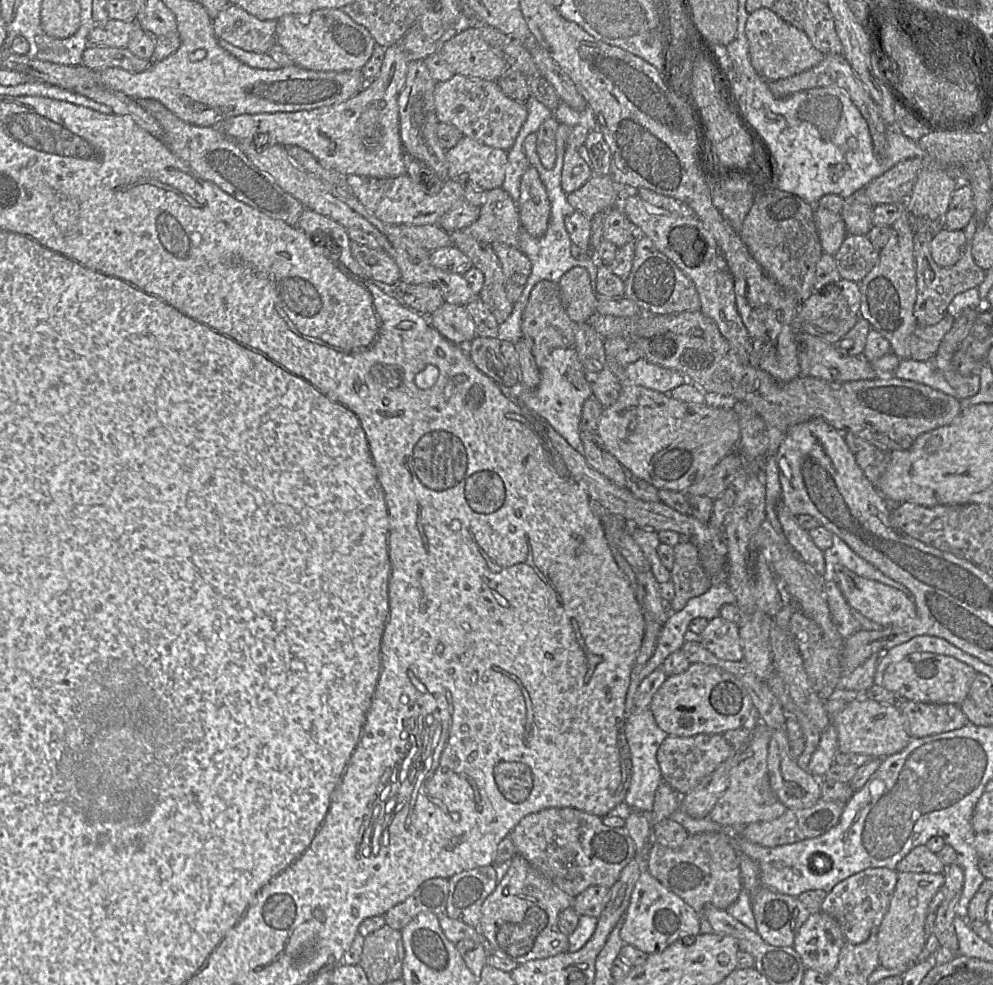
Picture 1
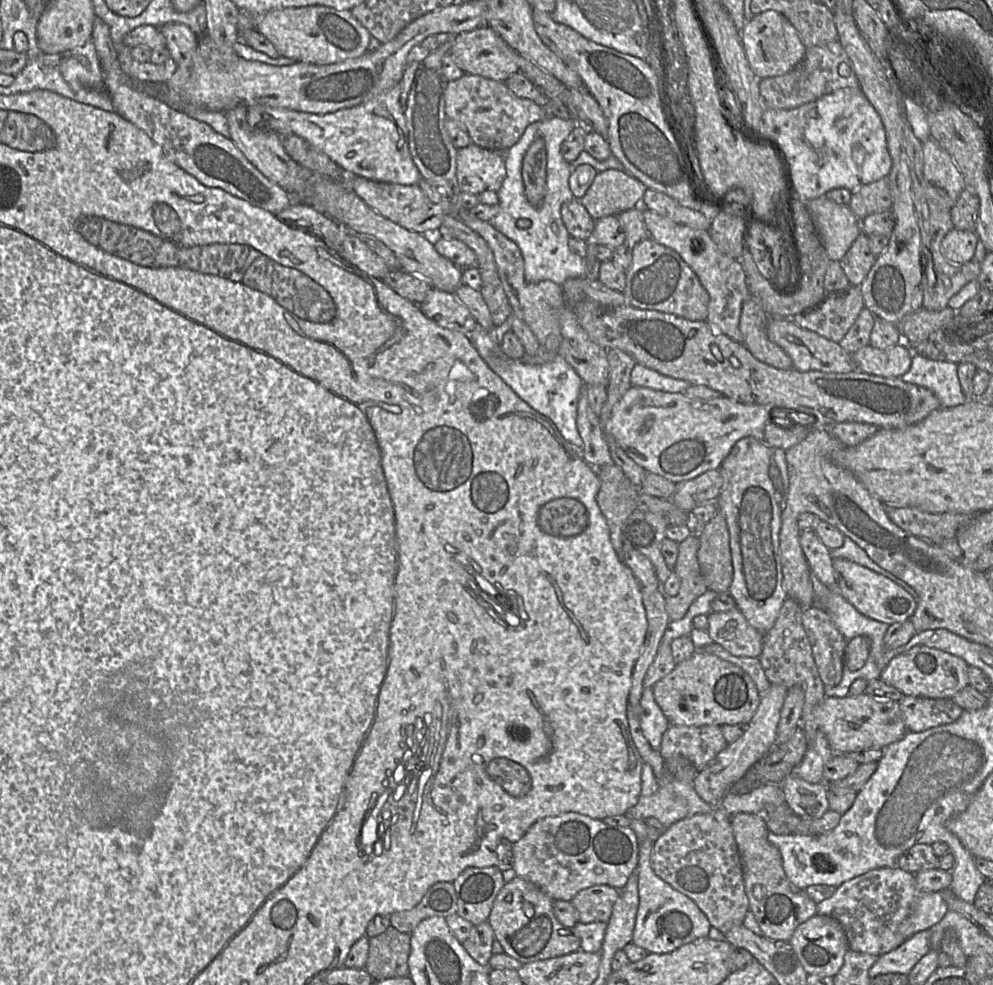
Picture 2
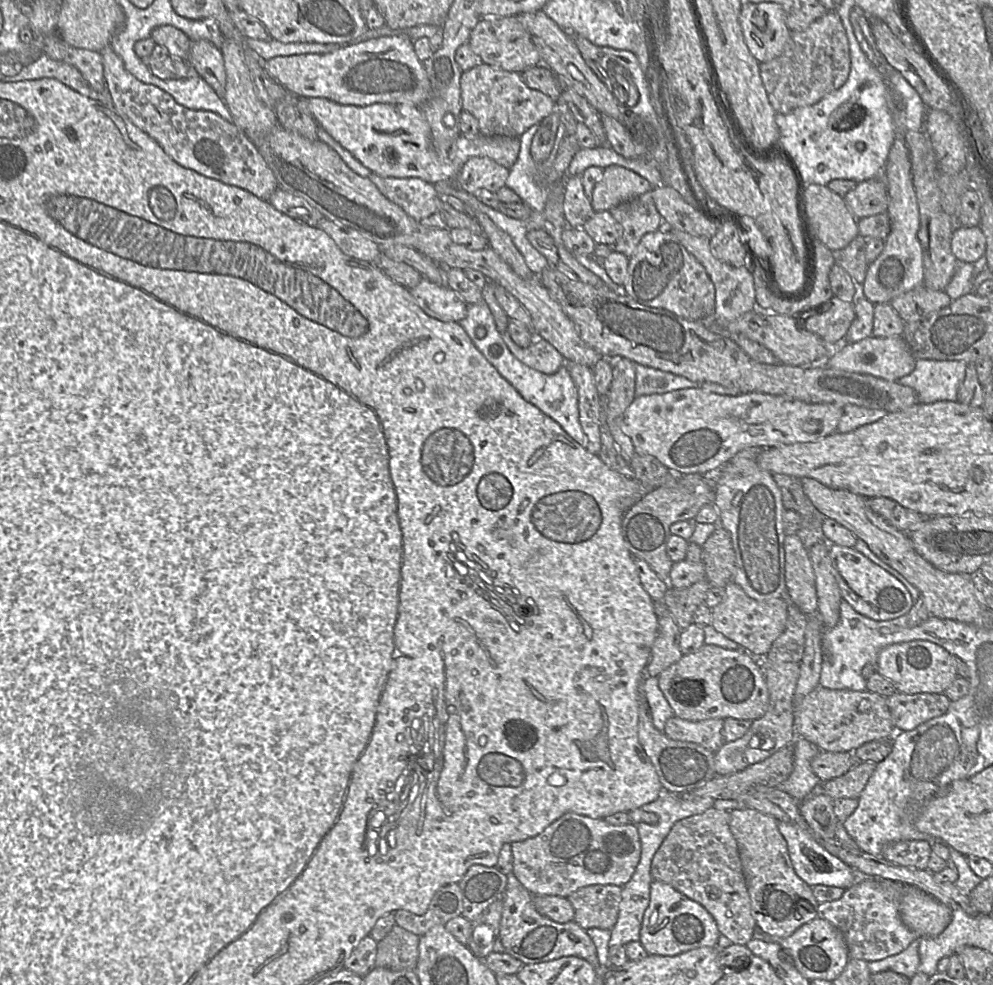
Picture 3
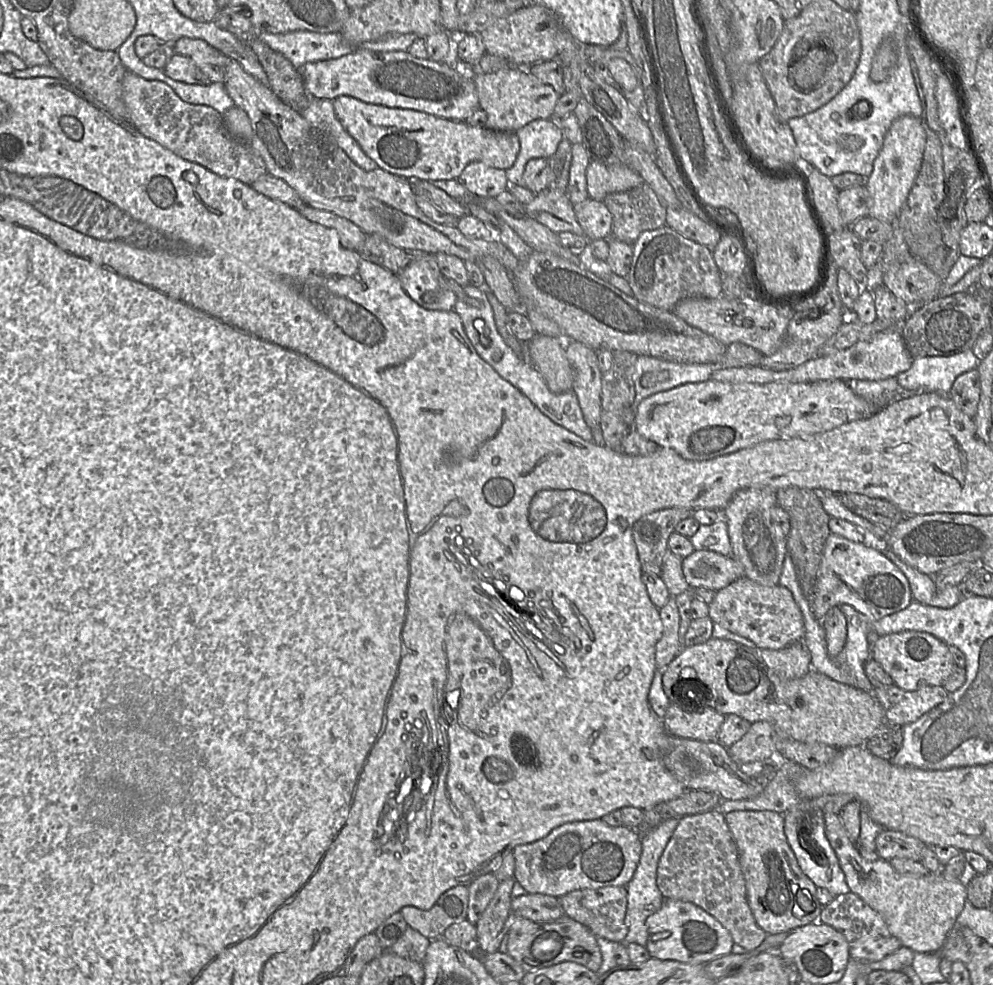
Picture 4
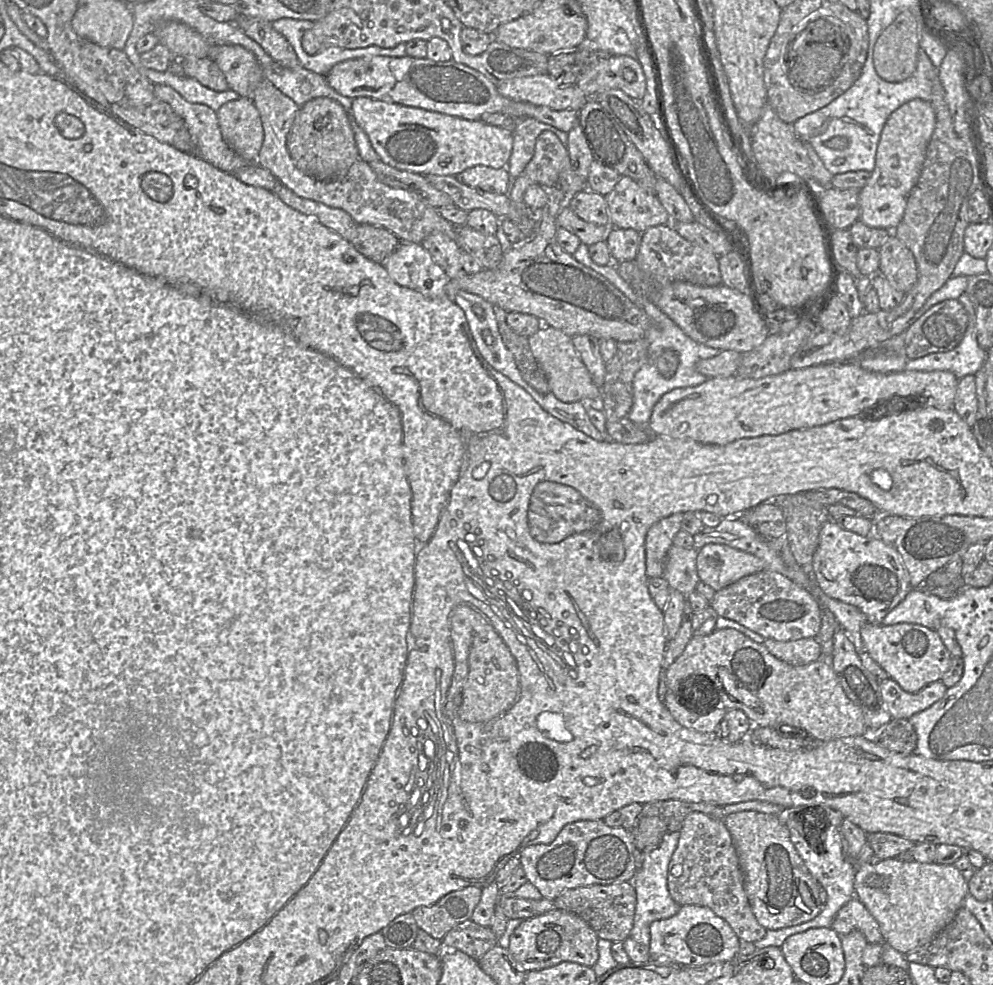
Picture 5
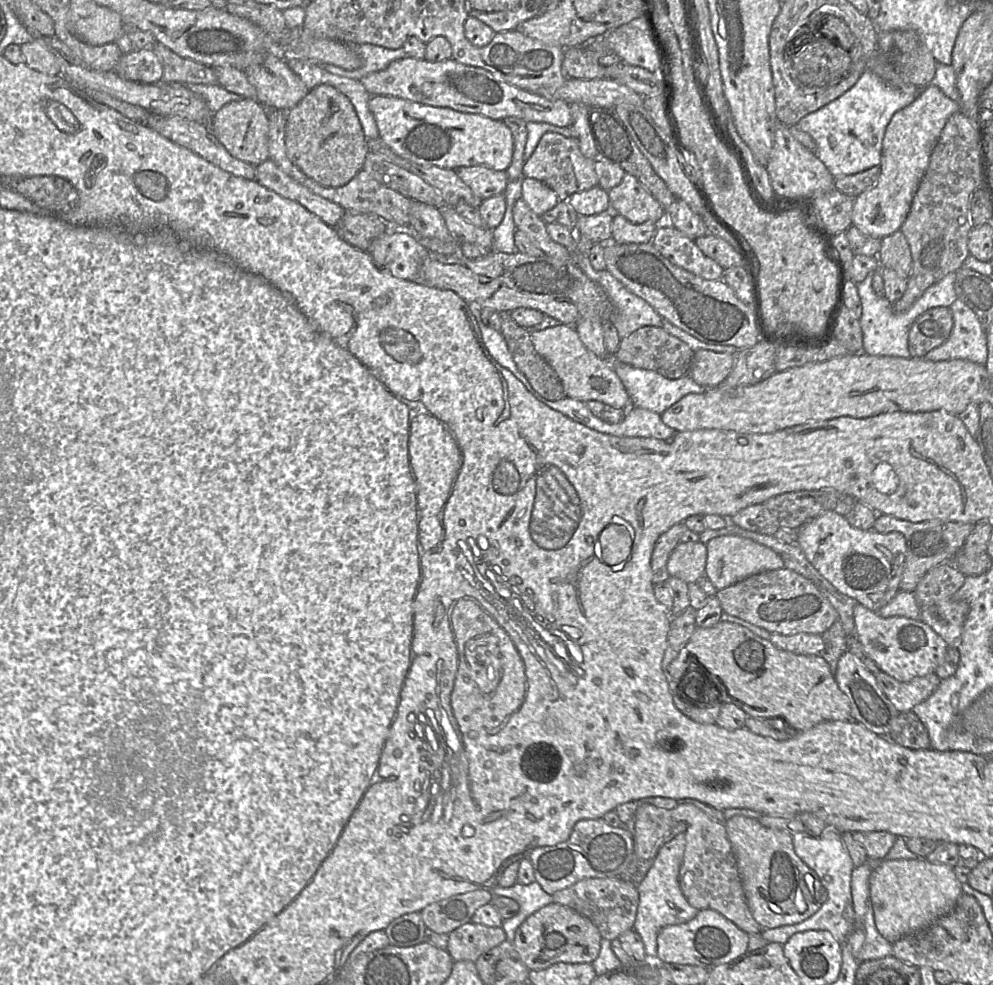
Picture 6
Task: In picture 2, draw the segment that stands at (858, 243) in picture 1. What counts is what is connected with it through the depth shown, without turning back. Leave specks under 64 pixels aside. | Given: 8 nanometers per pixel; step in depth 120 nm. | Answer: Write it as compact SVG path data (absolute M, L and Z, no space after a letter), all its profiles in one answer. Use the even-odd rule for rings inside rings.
M861 232L839 263L850 284L859 287L876 258L871 252L868 235Z

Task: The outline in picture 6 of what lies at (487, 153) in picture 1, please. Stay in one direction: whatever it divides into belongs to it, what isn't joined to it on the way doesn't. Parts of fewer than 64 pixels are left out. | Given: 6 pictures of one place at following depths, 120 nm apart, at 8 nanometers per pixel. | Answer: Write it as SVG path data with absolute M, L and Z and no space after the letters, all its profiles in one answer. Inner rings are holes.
M483 165L461 167L455 171L474 195L483 201L503 194L510 181L506 171L497 171Z

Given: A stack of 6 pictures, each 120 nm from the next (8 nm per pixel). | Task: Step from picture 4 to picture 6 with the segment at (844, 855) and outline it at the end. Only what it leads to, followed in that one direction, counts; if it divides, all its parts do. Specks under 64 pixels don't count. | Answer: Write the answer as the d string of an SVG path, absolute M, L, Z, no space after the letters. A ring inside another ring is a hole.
M926 858L883 859L880 865L872 871L869 879L869 905L873 910L876 928L891 944L905 936L925 930L948 914L962 892L962 883L957 879L953 867L932 863Z

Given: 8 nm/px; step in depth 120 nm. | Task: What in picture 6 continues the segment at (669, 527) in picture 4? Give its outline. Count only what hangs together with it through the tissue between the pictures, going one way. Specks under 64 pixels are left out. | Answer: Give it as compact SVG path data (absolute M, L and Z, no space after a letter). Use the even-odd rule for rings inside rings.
M683 522L677 523L656 541L651 556L653 584L665 581L670 577L666 564L671 552L680 542L680 537L686 529L688 528Z

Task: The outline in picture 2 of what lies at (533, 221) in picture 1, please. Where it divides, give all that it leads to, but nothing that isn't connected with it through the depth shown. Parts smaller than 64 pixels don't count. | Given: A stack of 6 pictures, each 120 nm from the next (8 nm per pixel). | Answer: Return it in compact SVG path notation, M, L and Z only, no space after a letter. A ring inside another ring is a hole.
M538 136L526 151L522 162L522 179L528 202L541 206L546 195L546 162L545 141Z

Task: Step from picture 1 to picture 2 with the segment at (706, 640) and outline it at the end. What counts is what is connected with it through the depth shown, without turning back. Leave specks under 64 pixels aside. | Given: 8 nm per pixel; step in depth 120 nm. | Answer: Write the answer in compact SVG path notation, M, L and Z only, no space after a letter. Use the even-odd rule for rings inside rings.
M737 607L725 612L710 612L708 614L708 626L706 630L713 643L722 646L734 656L758 658L761 654L764 635L747 622Z

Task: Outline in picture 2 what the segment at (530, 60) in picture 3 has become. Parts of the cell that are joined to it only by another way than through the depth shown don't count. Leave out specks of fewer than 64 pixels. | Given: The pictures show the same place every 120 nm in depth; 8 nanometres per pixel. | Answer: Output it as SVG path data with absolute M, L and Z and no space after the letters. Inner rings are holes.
M488 25L465 31L451 38L449 53L453 61L467 74L480 75L504 82L519 71L519 54Z

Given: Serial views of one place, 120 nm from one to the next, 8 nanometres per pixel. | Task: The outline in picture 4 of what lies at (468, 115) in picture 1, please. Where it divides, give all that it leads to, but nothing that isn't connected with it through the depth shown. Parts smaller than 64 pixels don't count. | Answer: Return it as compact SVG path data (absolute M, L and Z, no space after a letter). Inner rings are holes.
M512 66L497 72L473 76L479 109L487 114L486 127L501 132L516 132L537 119L552 118L560 95L542 83L526 67Z

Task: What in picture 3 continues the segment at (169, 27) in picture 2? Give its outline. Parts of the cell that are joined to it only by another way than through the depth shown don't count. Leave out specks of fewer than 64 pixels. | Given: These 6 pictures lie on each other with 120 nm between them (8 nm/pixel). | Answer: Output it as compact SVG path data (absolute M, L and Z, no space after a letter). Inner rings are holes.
M206 40L192 41L187 63L192 73L202 77L223 99L226 71L220 49Z

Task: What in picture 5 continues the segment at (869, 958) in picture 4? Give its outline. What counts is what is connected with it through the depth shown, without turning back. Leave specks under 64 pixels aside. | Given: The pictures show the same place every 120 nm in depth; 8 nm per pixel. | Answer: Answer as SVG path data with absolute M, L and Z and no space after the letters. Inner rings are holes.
M856 897L849 900L838 911L831 927L840 936L857 930L864 935L867 943L882 944L884 942L879 924Z

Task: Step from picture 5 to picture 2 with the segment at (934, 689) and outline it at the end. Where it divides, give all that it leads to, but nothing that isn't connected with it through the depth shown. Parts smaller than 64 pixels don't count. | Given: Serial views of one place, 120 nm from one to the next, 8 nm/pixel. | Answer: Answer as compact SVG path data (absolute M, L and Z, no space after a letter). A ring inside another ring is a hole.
M903 695L898 703L907 730L915 733L950 724L963 712L951 698L931 699Z

